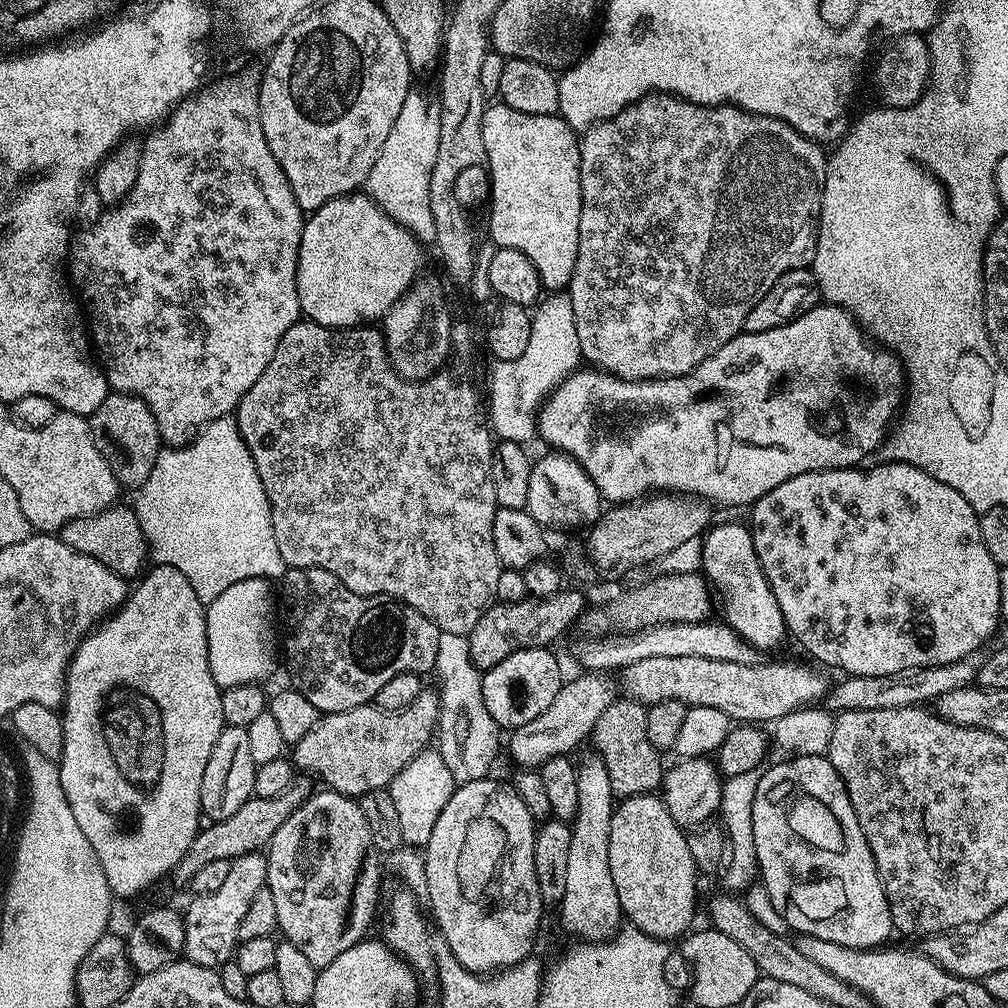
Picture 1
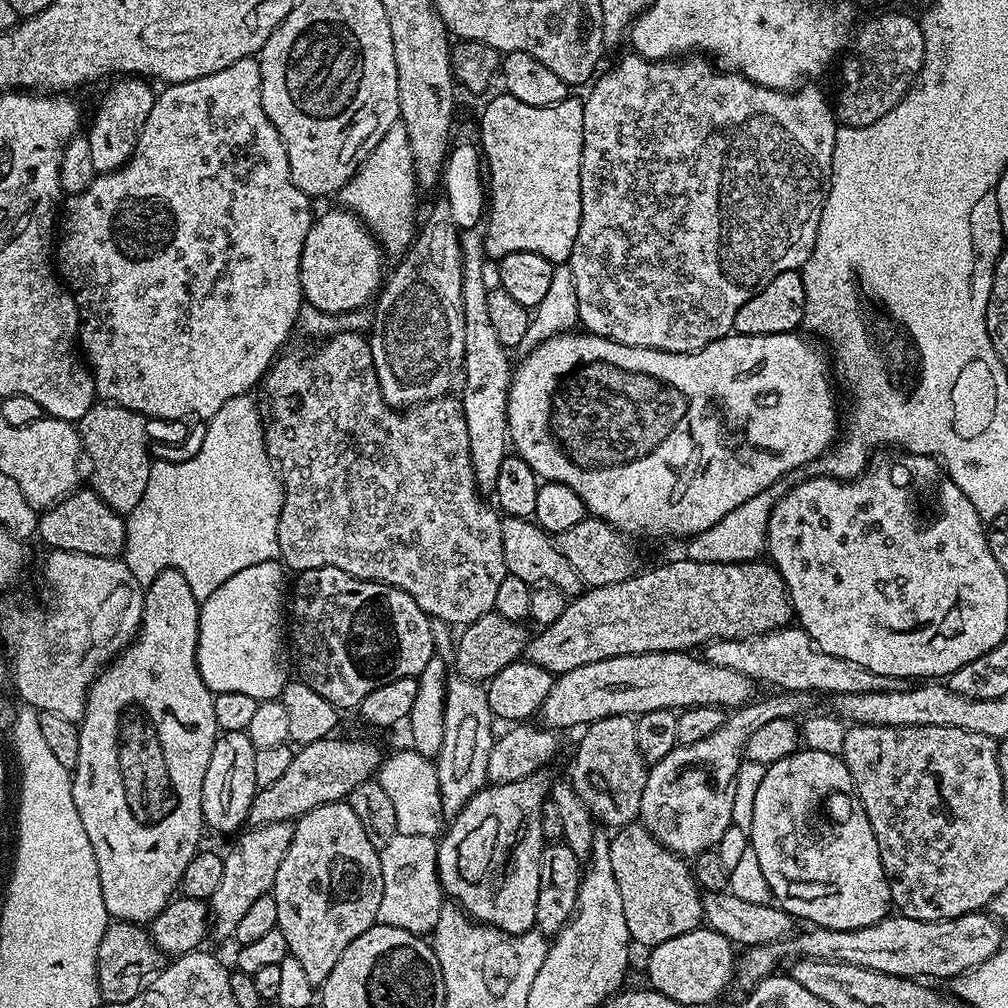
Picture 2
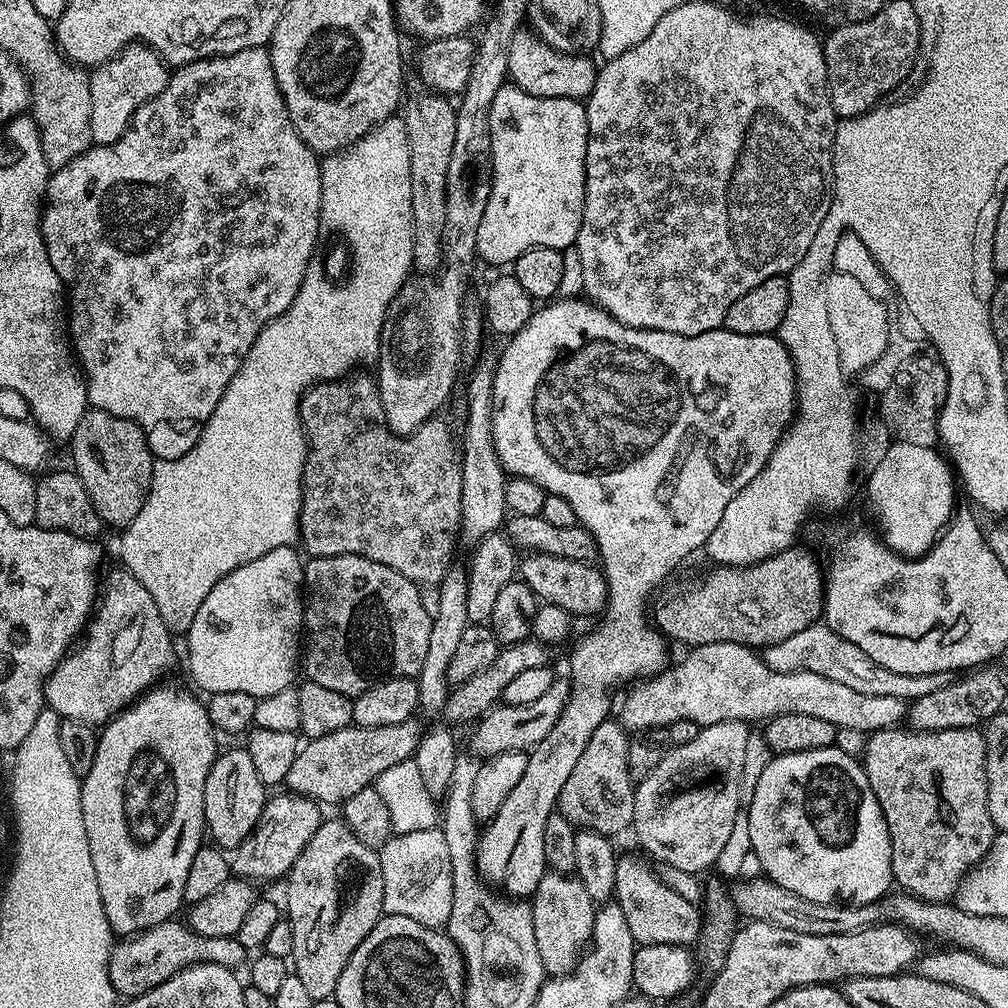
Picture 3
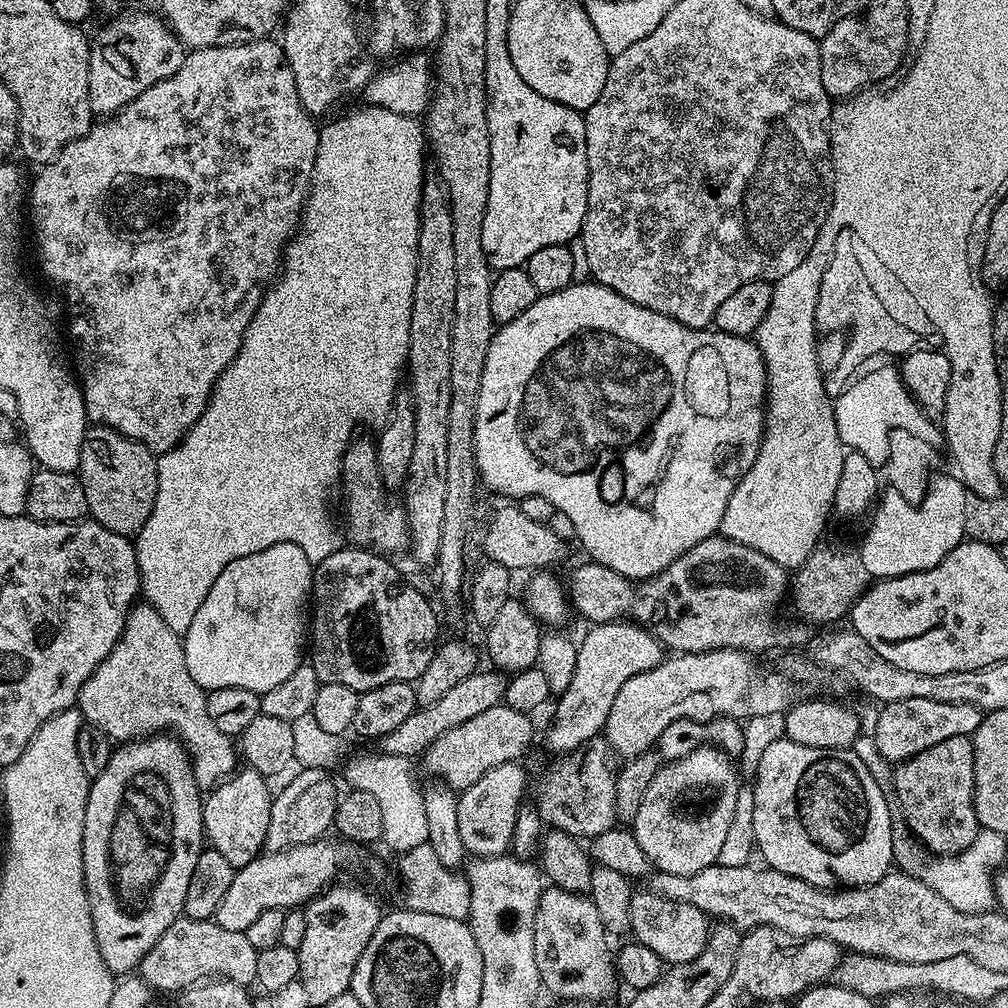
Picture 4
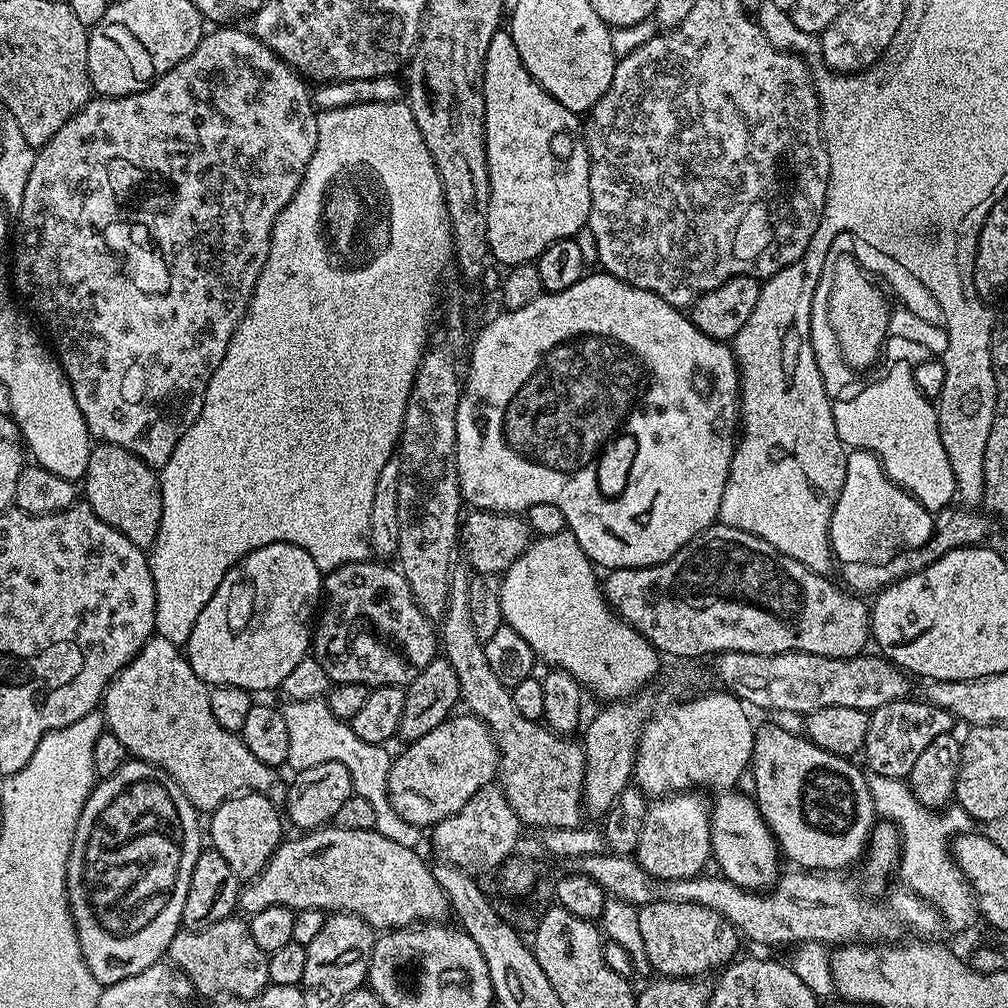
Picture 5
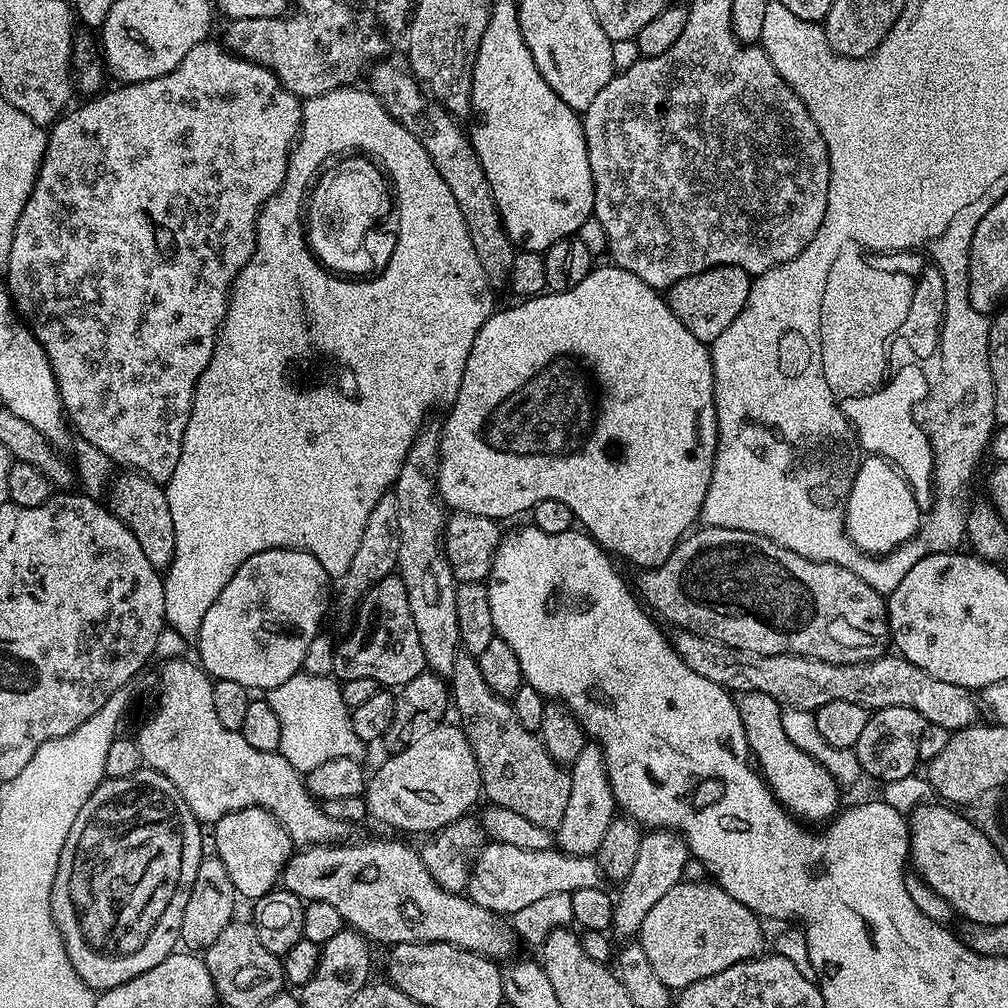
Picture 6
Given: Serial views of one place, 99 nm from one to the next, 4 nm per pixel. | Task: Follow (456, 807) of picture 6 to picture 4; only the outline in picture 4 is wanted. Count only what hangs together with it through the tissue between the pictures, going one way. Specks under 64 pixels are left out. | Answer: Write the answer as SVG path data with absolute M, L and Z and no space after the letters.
M506 703L490 706L486 714L478 714L478 718L470 718L470 722L462 722L462 726L446 730L442 738L435 740L422 754L424 768L432 778L453 790L474 786L474 782L478 782L486 770L494 770L494 766L521 759L520 755L532 744L532 720L529 713L514 710Z

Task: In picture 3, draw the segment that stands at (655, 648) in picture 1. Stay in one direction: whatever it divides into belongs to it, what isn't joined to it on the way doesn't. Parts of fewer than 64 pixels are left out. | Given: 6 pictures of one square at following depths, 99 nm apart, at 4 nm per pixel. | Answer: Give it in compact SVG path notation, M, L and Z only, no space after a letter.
M817 622L806 630L798 630L786 642L778 642L763 649L762 655L766 663L779 672L813 672L822 674L822 678L834 678L834 682L842 682L842 686L851 686L861 694L883 694L889 698L902 698L913 702L926 694L942 690L954 679L951 672L935 672L934 674L894 674L894 670L886 670L886 666L878 666L869 656L862 654L854 642L846 642L833 628L823 622Z

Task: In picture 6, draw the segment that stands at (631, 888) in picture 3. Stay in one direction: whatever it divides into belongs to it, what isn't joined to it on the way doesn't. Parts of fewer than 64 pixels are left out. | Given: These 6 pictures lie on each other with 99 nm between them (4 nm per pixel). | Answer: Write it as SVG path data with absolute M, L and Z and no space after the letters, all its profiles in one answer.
M681 882L669 890L655 906L650 906L650 914L642 921L638 933L638 942L642 950L646 950L646 958L650 958L650 966L654 966L654 974L662 978L668 988L681 990L698 982L699 979L725 971L731 964L753 960L765 951L764 932L760 929L761 917L751 912L738 898L730 898L726 890L722 890L715 882L688 884Z

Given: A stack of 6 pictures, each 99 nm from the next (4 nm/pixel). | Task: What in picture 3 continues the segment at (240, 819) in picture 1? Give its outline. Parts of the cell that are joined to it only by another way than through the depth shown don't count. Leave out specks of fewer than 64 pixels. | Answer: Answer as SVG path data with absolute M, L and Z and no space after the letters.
M413 718L398 722L398 726L349 726L334 730L334 734L308 740L301 747L298 758L294 758L290 774L286 774L284 784L287 791L298 796L308 796L324 806L343 805L353 794L358 794L358 790L373 787L377 778L390 770L390 766L398 766L398 762L415 757L422 735L418 721Z

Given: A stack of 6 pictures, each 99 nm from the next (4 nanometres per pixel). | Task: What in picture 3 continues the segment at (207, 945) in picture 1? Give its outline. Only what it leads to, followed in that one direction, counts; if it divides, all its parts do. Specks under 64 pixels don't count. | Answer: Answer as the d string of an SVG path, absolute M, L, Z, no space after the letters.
M283 794L265 803L256 829L237 846L230 856L230 868L239 879L249 882L287 877L298 854L306 850L306 842L314 838L322 823L321 805L308 796Z

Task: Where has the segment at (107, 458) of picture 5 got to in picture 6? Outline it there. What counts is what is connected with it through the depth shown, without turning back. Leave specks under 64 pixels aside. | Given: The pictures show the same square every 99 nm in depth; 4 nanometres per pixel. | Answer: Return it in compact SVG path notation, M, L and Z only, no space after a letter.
M124 470L119 474L121 476L111 481L106 492L108 511L130 529L134 538L138 538L138 546L142 546L142 554L146 554L150 566L157 570L167 569L174 554L174 518L170 518L167 491L141 472Z

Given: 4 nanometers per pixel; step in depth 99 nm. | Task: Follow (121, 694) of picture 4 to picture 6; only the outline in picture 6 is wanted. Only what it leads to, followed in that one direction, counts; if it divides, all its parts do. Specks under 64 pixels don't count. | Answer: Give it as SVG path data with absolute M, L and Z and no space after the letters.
M168 660L160 668L160 697L156 700L156 709L152 712L148 724L140 728L140 733L135 733L134 739L138 750L142 750L145 765L153 772L162 774L174 782L178 794L190 806L201 825L212 826L226 814L234 810L247 808L261 808L266 810L290 834L293 845L311 846L313 844L339 844L347 841L348 836L354 831L353 825L344 820L330 818L323 807L311 796L301 773L286 762L286 758L279 752L263 752L254 750L242 734L234 730L226 730L222 722L218 722L218 714L214 710L214 681L199 663L188 660Z

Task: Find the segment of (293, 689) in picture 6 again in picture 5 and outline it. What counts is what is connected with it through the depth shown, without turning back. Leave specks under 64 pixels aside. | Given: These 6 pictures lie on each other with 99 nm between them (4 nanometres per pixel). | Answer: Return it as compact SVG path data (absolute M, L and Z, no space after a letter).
M327 699L290 700L283 705L282 711L286 718L286 730L290 733L287 767L301 772L310 766L318 766L318 762L342 762L346 770L350 770L353 793L366 798L366 802L374 806L375 832L382 834L382 838L399 842L401 846L416 848L422 836L421 829L406 822L406 818L402 818L390 802L388 775L392 769L393 753L388 753L387 747L362 742L362 738L354 734L349 721L339 720L334 718L334 714L330 714Z

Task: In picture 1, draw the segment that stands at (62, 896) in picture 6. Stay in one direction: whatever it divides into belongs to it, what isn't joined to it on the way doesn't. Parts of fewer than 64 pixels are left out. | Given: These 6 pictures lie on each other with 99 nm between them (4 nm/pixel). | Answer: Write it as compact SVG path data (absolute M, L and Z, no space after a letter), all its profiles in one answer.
M156 564L143 573L140 585L129 591L127 600L116 609L111 616L99 621L92 631L80 641L72 659L68 661L68 673L64 679L64 703L62 719L64 721L64 745L58 761L60 769L60 785L66 794L66 802L70 802L70 811L74 813L74 822L82 834L86 834L86 842L94 850L102 870L106 874L106 882L110 886L113 897L136 896L156 884L164 875L175 873L178 862L190 850L190 842L194 842L196 833L202 827L200 811L200 791L202 790L202 774L206 770L206 762L210 762L210 750L214 750L214 742L218 742L220 733L224 731L224 715L222 714L221 688L214 682L214 674L210 674L208 661L208 643L206 642L206 606L194 594L194 586L186 579L182 570L174 570L169 564Z

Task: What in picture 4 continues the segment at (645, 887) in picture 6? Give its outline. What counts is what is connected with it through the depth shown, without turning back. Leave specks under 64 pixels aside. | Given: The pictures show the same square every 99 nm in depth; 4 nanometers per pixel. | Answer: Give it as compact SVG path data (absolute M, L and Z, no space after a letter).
M715 746L695 748L690 754L665 763L661 767L660 773L654 778L654 782L650 782L650 786L646 786L646 794L642 794L642 806L638 806L638 814L632 819L630 828L636 833L638 846L642 846L642 854L646 854L646 858L650 858L655 871L666 874L698 874L698 870L706 870L706 866L717 863L723 857L720 855L723 854L724 843L727 842L728 835L732 832L732 819L736 816L736 799L740 796L740 784L736 781L736 768L732 764L735 764L733 757L726 752L721 752Z

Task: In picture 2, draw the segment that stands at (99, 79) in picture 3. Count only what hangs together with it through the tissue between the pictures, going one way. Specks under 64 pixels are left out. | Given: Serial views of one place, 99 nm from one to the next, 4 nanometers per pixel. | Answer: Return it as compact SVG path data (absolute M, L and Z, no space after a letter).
M120 78L116 88L112 88L100 100L96 108L96 117L92 120L92 129L86 132L90 142L90 162L94 162L94 173L118 170L134 154L138 134L154 106L157 93L147 79Z

